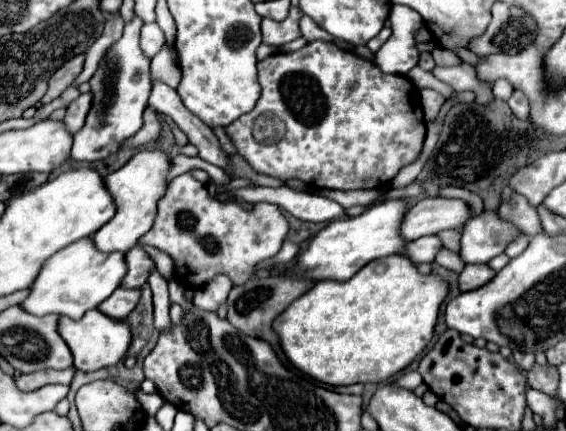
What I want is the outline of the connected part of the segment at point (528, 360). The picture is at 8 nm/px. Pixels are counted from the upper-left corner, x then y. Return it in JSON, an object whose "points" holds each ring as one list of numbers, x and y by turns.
{"points":[[513,352,513,360,515,360,515,364,517,364,519,368,527,370,529,366,533,366,535,356,533,356,531,352]]}

